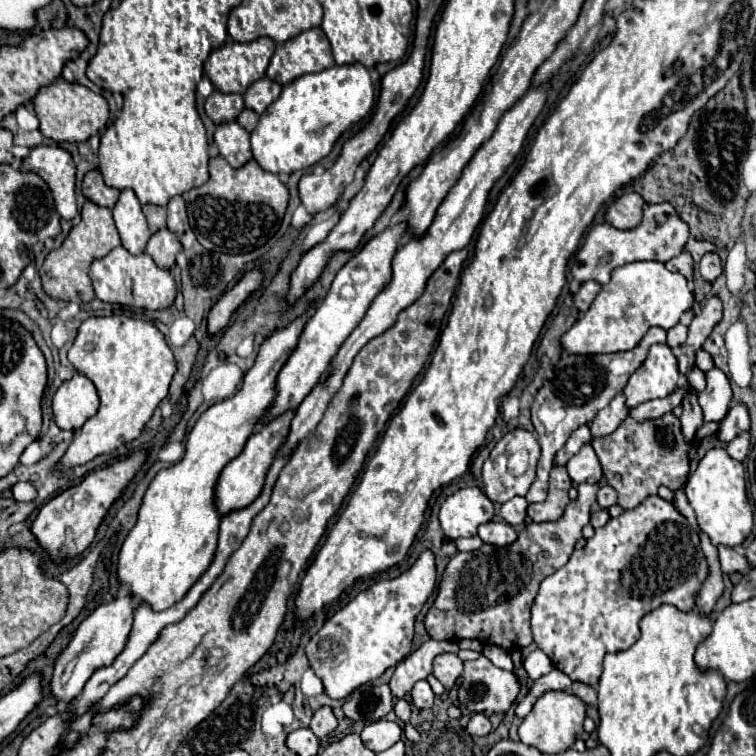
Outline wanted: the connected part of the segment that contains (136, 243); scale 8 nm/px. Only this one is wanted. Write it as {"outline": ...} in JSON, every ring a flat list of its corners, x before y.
{"outline":[[130,189,120,191,120,199,112,209,112,213,114,213,116,229,122,239,122,247,128,249,132,255,144,253,146,243,150,239,150,231,146,217,140,209,140,203]]}

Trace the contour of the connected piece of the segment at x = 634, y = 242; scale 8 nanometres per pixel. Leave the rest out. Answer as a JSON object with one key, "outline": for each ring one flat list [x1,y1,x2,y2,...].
{"outline":[[660,203,660,205,646,205,642,223,634,229,616,229,610,223,600,223,594,225,580,251,574,257,574,265,570,269,572,277,578,283,584,281,598,281,600,285,610,281,612,269,620,265,628,265,634,261,644,261,644,259,654,259,654,261,670,261,672,257,680,255,684,249,684,243,688,241,688,225,678,217,674,207,670,203]]}

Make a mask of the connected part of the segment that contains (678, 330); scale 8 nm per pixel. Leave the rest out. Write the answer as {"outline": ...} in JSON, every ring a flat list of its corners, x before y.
{"outline":[[678,323,672,329,668,329,668,341,666,341,668,347,672,347,672,349,680,347,686,341,686,331,688,331,688,327,684,327,682,323]]}

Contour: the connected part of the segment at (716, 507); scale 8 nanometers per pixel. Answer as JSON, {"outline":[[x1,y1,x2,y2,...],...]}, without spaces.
{"outline":[[714,447,702,457,696,471,690,473,684,491,686,491,688,503,692,505,696,513,700,531,710,537,712,545,738,547,752,533,754,511,746,495,744,467,740,461,734,461,722,447]]}

